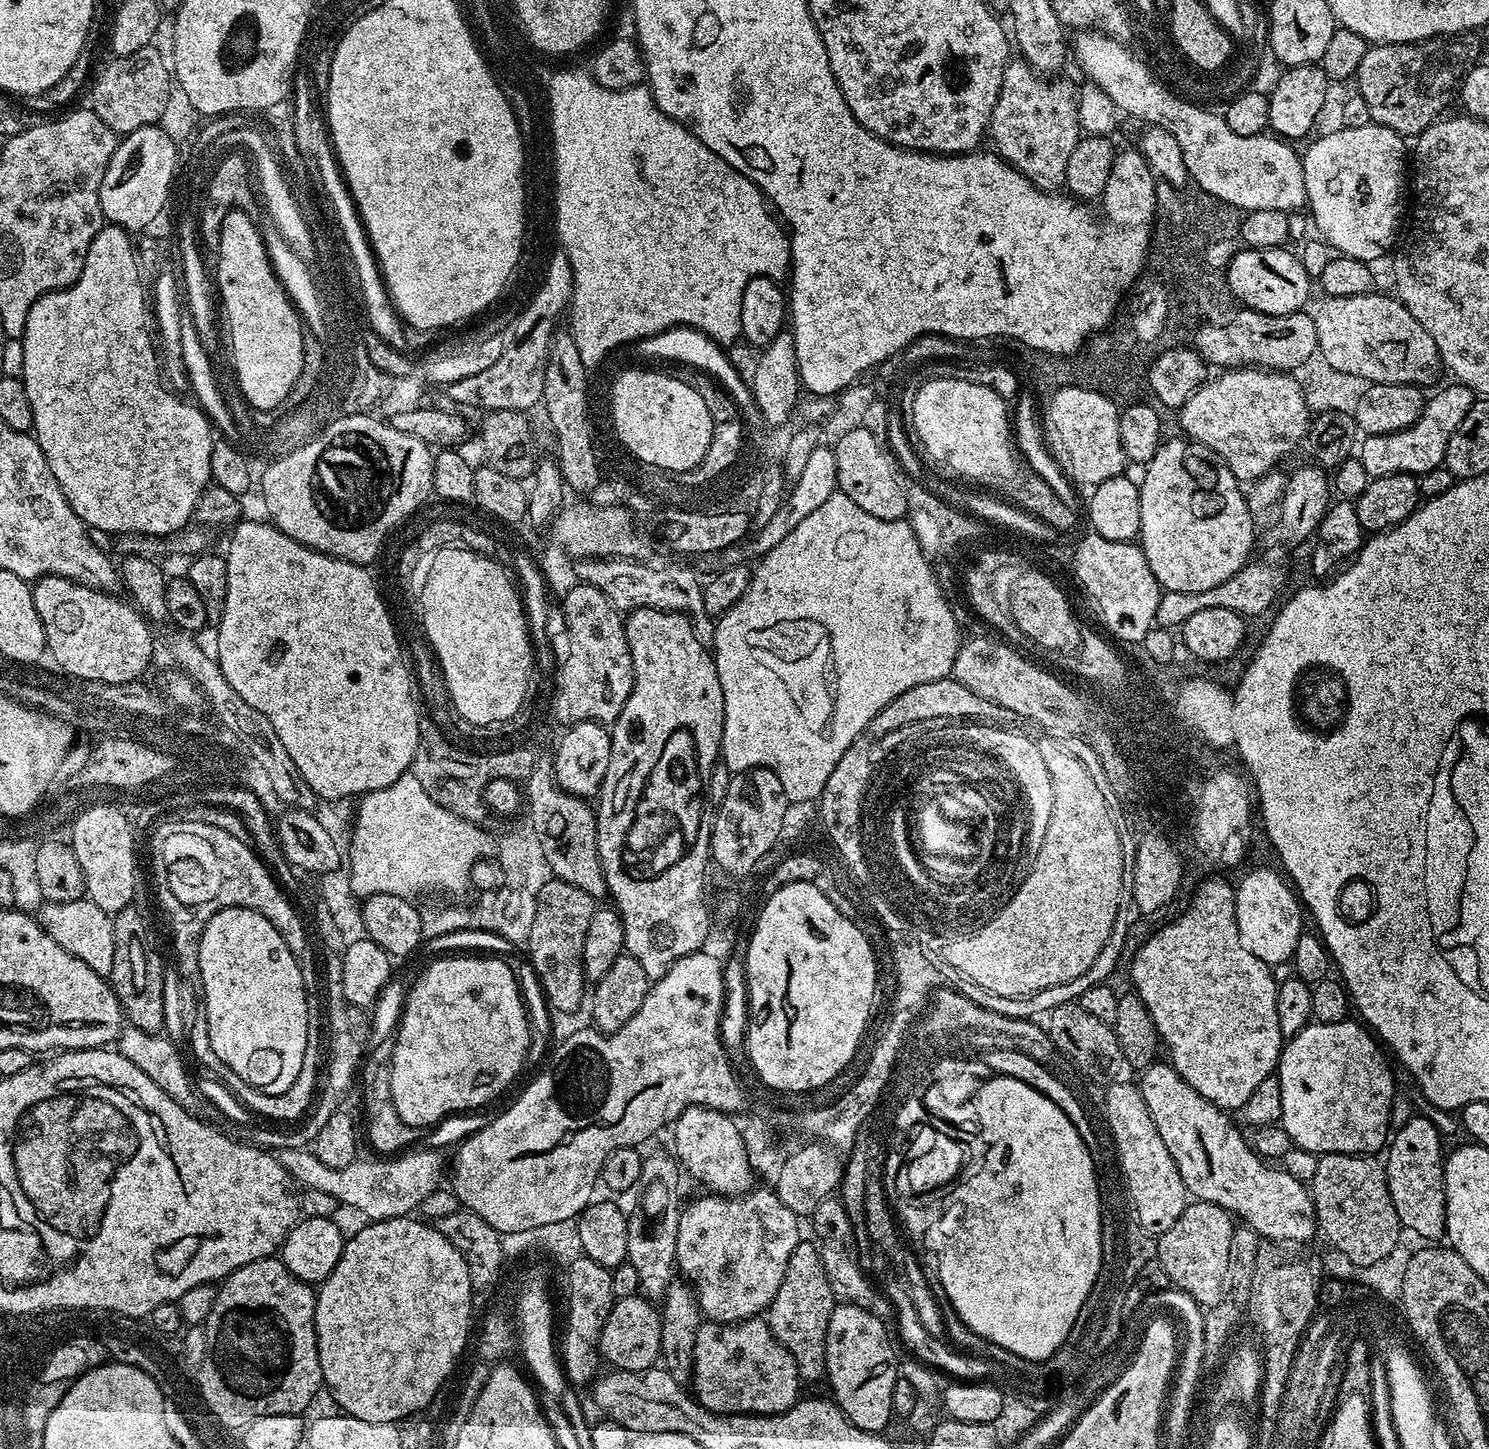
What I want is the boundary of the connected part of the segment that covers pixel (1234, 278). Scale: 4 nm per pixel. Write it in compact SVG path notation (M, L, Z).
M1244 246L1240 249L1232 261L1228 264L1228 285L1233 297L1240 300L1245 309L1262 314L1290 314L1299 312L1305 307L1304 303L1308 300L1308 291L1314 288L1314 284L1308 281L1308 272L1304 269L1304 264L1295 256L1288 252L1287 247L1282 248L1250 248Z

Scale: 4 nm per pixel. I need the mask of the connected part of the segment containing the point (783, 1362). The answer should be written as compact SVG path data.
M767 1319L740 1320L737 1324L701 1323L697 1344L693 1350L693 1372L691 1387L699 1404L717 1414L759 1414L776 1416L796 1403L801 1395L802 1381L794 1358L774 1338Z

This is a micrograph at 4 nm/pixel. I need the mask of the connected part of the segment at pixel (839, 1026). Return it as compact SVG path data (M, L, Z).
M796 881L790 885L783 885L767 897L767 900L759 911L756 928L752 930L747 960L747 1050L754 1070L766 1086L780 1094L808 1092L811 1088L817 1088L826 1082L830 1082L830 1078L834 1078L844 1069L844 1061L848 1060L849 1052L852 1052L853 1044L856 1044L860 1029L866 1031L868 1028L868 1019L870 1018L868 1007L871 1004L877 1003L878 1000L878 996L876 996L876 968L878 969L878 961L872 949L871 942L867 940L862 930L855 925L852 917L844 920L837 915L837 912L833 911L828 901L824 900L819 883Z

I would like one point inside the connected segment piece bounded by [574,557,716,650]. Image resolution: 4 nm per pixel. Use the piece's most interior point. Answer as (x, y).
(630, 584)

